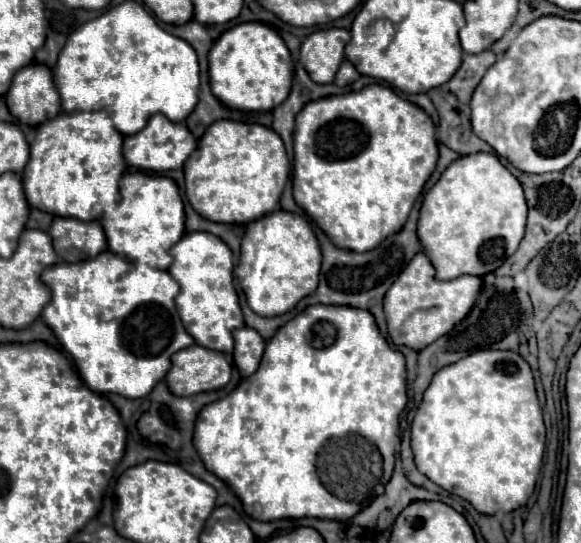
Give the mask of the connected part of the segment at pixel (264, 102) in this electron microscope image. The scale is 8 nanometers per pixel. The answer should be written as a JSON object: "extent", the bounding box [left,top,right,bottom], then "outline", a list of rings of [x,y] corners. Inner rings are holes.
{"extent":[208,22,294,112],"outline":[[[244,22],[214,42],[208,54],[208,70],[212,92],[222,104],[244,112],[268,112],[290,94],[294,64],[278,32],[262,22]]]}

